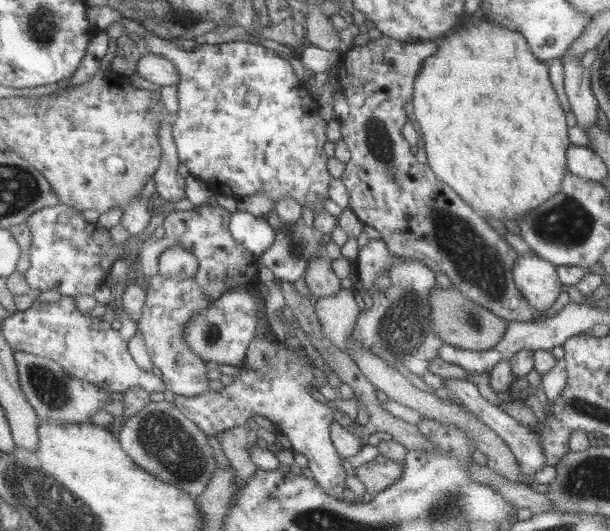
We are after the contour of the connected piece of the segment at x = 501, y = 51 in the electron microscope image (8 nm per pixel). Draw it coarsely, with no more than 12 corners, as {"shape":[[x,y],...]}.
{"shape":[[521,33],[441,36],[410,117],[478,216],[567,171],[565,111]]}

